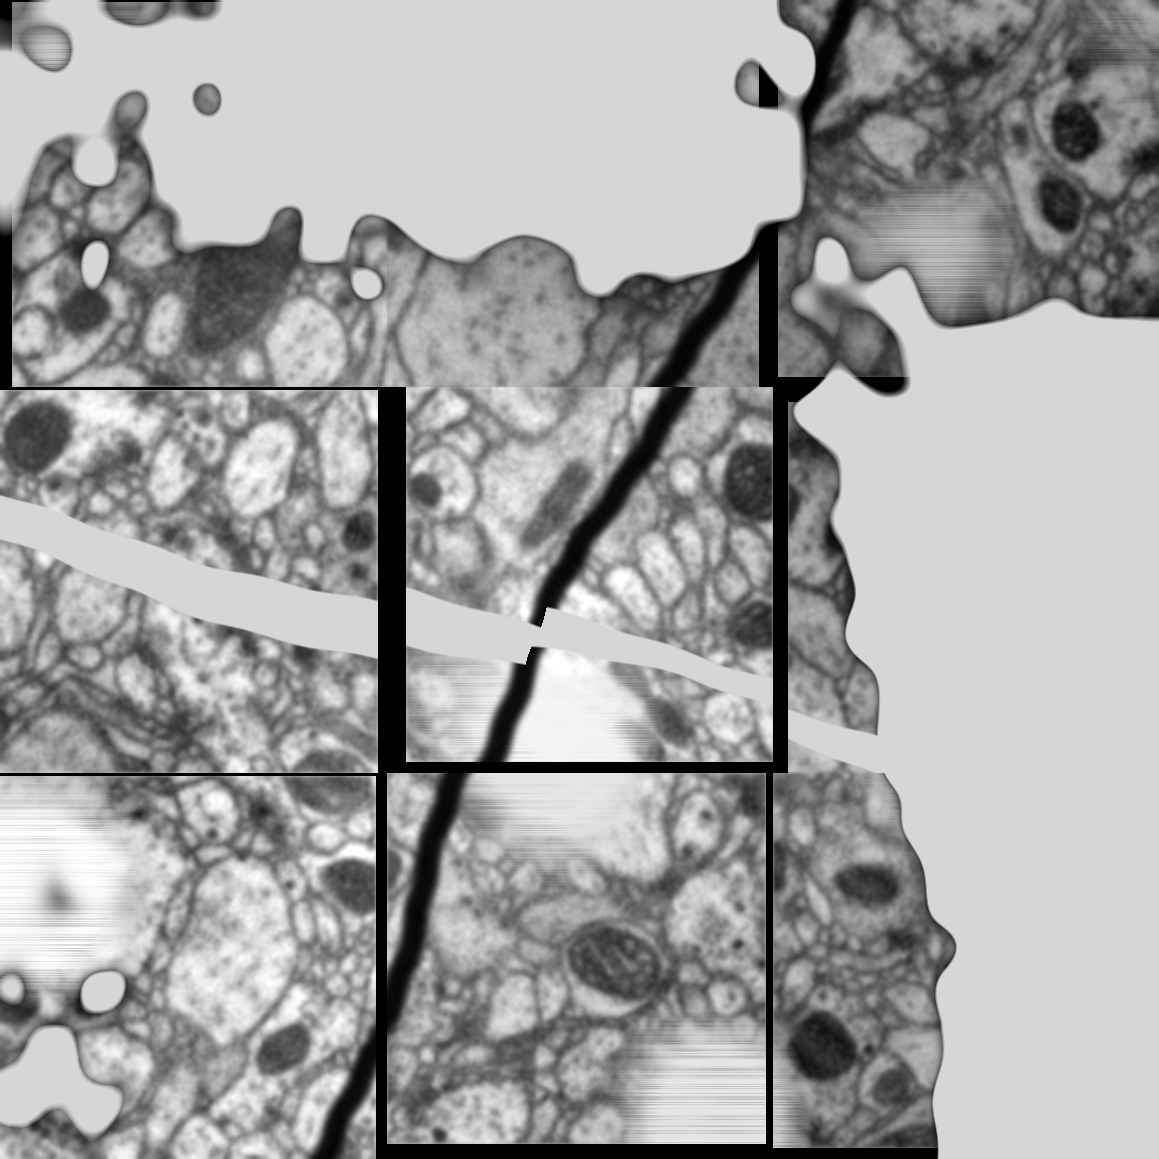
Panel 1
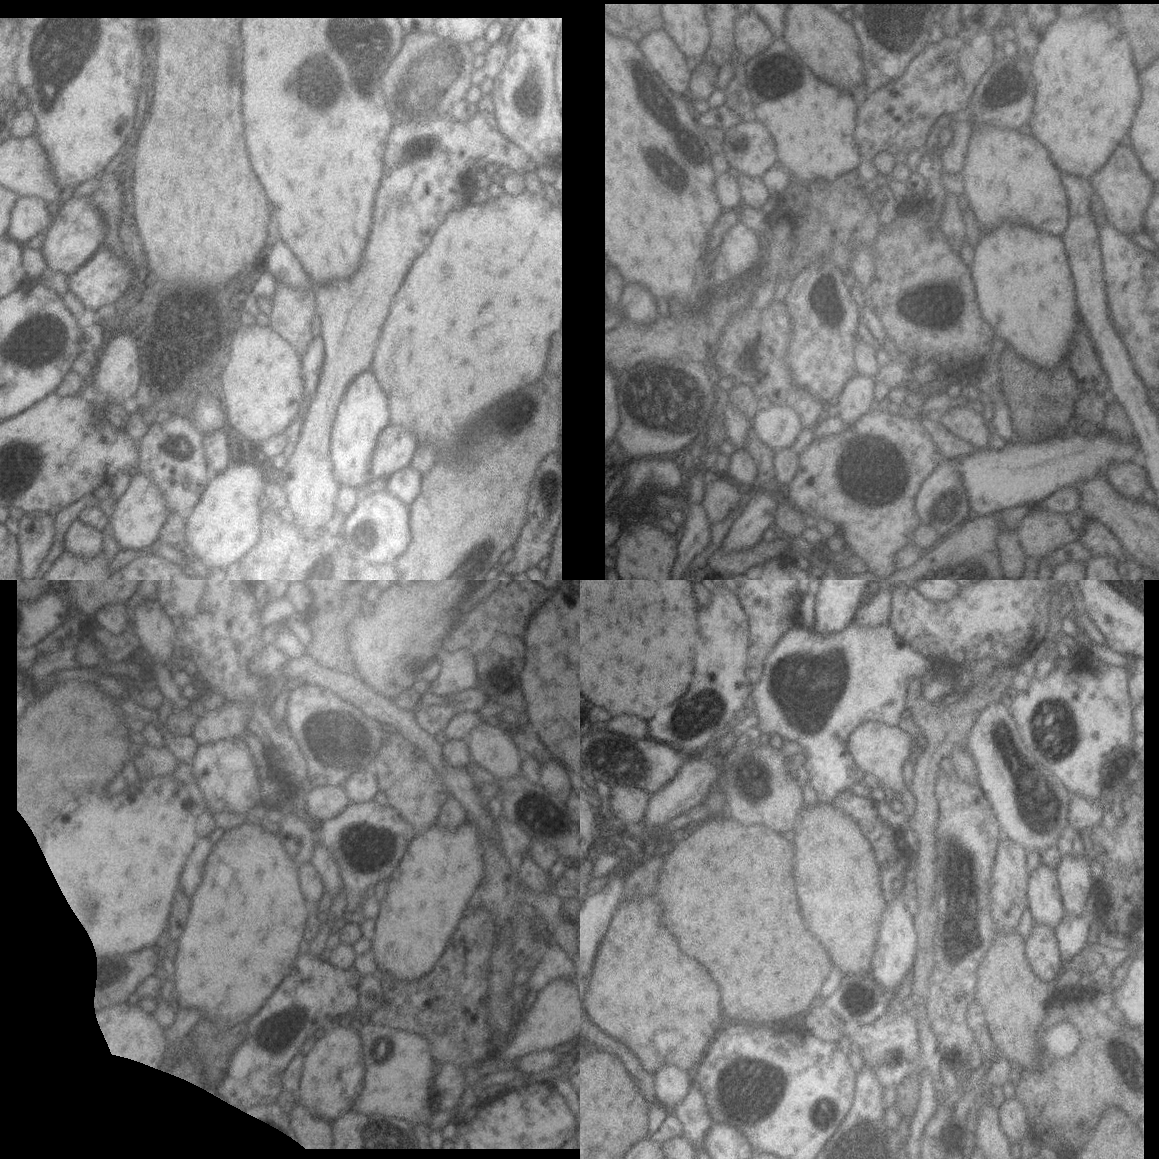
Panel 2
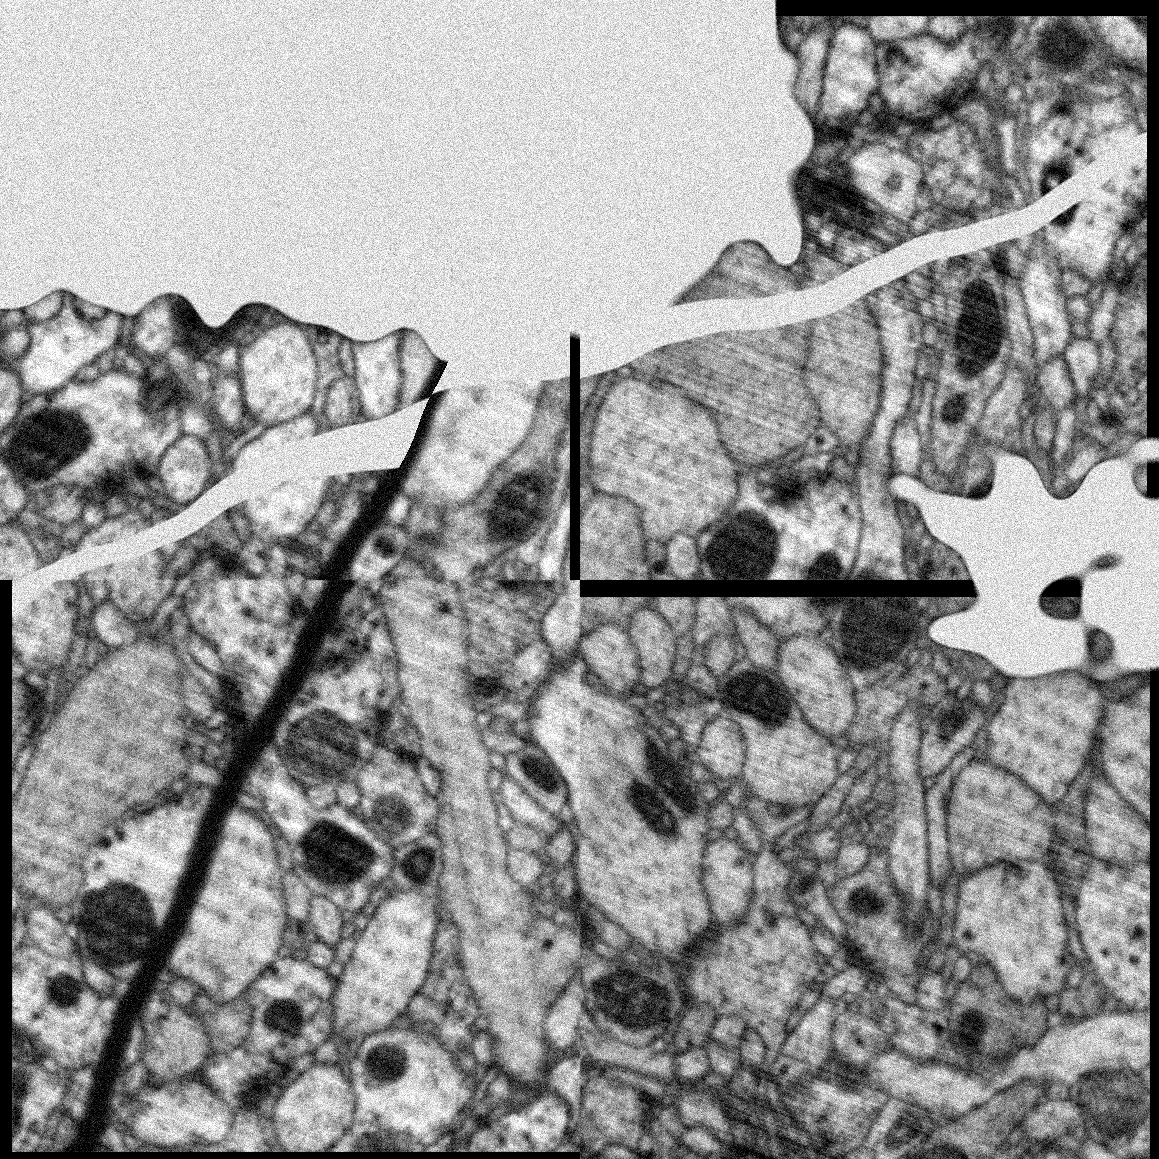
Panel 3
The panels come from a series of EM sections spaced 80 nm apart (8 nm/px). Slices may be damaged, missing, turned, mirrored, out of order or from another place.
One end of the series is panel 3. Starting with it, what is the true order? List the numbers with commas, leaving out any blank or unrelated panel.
3, 1, 2

